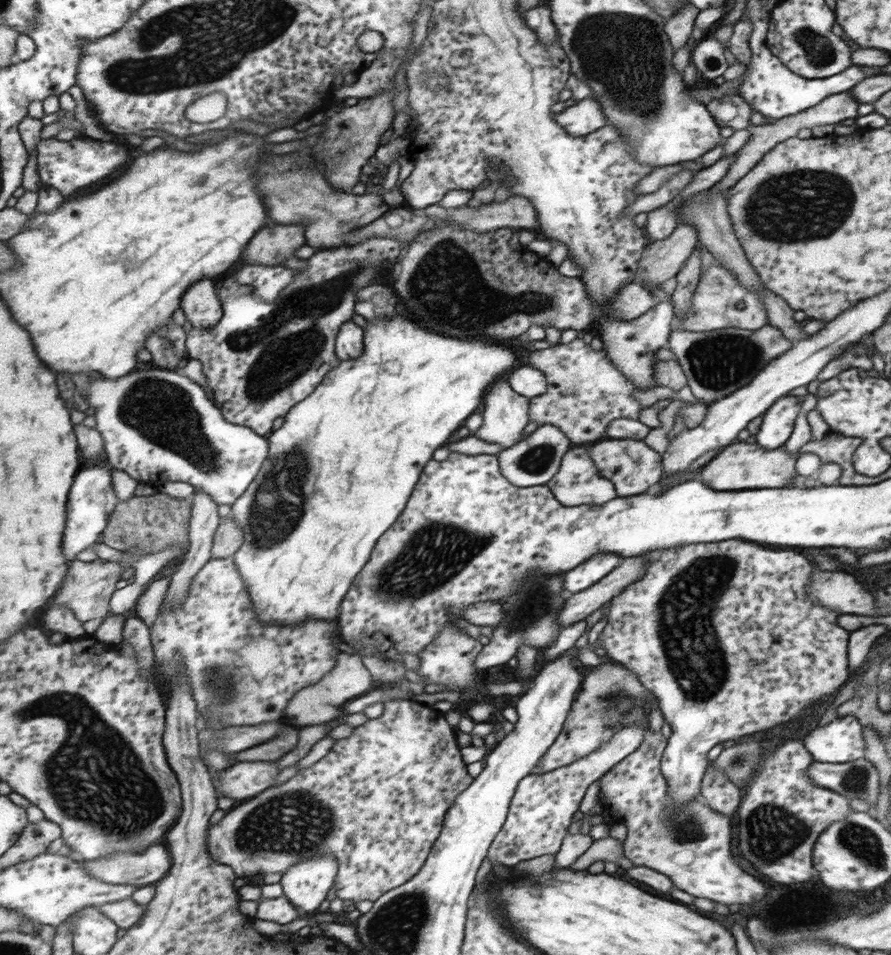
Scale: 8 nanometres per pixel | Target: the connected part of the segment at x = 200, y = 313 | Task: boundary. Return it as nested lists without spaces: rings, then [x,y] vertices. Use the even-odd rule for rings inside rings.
[[[201,280],[201,282],[197,282],[192,288],[189,288],[183,298],[182,309],[188,321],[193,327],[197,328],[213,328],[224,315],[220,296],[215,294],[215,284],[211,280]]]

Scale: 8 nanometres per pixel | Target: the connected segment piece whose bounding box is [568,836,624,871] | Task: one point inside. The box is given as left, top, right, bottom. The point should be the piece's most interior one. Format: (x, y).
(610, 849)

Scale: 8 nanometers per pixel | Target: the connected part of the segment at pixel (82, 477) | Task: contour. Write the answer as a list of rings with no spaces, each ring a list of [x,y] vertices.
[[[107,462],[77,474],[68,500],[68,524],[64,534],[64,555],[71,562],[101,538],[109,524],[109,516],[120,503],[113,486],[112,470],[113,467]]]

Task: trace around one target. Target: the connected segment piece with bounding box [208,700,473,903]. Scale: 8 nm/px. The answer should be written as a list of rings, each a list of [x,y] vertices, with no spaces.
[[[391,700],[391,702],[385,703],[385,712],[383,712],[383,716],[379,719],[369,719],[369,722],[364,726],[357,727],[351,735],[344,739],[337,739],[332,746],[330,752],[323,758],[321,758],[318,762],[316,762],[311,767],[307,767],[304,770],[300,770],[297,774],[291,777],[287,782],[279,785],[277,787],[269,787],[267,790],[264,790],[260,795],[253,797],[245,801],[243,804],[240,804],[238,807],[235,807],[231,811],[228,811],[226,815],[220,820],[219,823],[212,826],[209,830],[208,834],[208,850],[211,850],[212,858],[216,859],[217,862],[227,863],[229,866],[232,866],[236,871],[236,875],[238,877],[243,878],[244,876],[255,876],[255,874],[273,874],[274,872],[278,872],[280,874],[285,874],[289,869],[292,868],[293,865],[296,865],[298,862],[307,861],[313,857],[320,857],[317,854],[327,854],[331,853],[333,857],[337,858],[340,862],[340,872],[336,878],[335,888],[333,889],[332,895],[337,896],[342,899],[344,902],[356,903],[361,902],[361,900],[371,900],[376,901],[379,900],[384,894],[387,894],[390,890],[396,889],[399,886],[403,886],[406,882],[412,880],[413,877],[416,876],[417,873],[421,872],[423,868],[424,860],[427,858],[429,854],[430,848],[433,846],[435,839],[437,838],[437,834],[441,831],[441,826],[443,823],[443,818],[445,818],[445,812],[447,812],[448,806],[453,802],[453,799],[459,792],[465,790],[467,786],[469,786],[473,780],[467,772],[465,772],[465,764],[461,762],[461,758],[459,758],[459,750],[457,750],[457,744],[455,744],[455,740],[453,740],[453,732],[451,732],[451,728],[447,726],[447,722],[443,720],[443,716],[441,716],[441,712],[437,712],[437,710],[429,710],[429,708],[425,708],[425,705],[420,704],[419,702],[414,702],[410,700]]]

